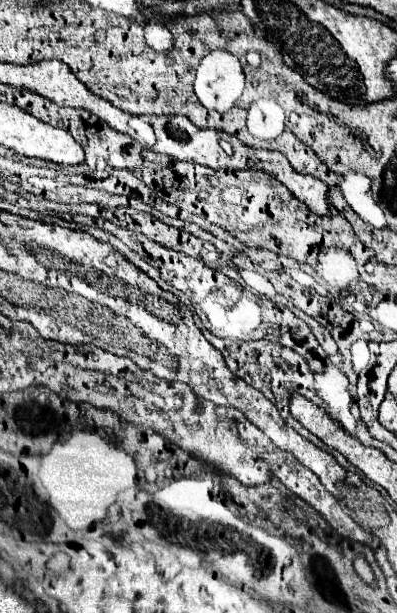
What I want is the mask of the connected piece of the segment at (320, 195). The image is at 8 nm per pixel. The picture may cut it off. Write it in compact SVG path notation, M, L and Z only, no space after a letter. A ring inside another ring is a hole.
M291 167L291 193L301 203L305 203L315 215L333 217L331 203L329 203L329 187L323 181L309 175L301 175Z

